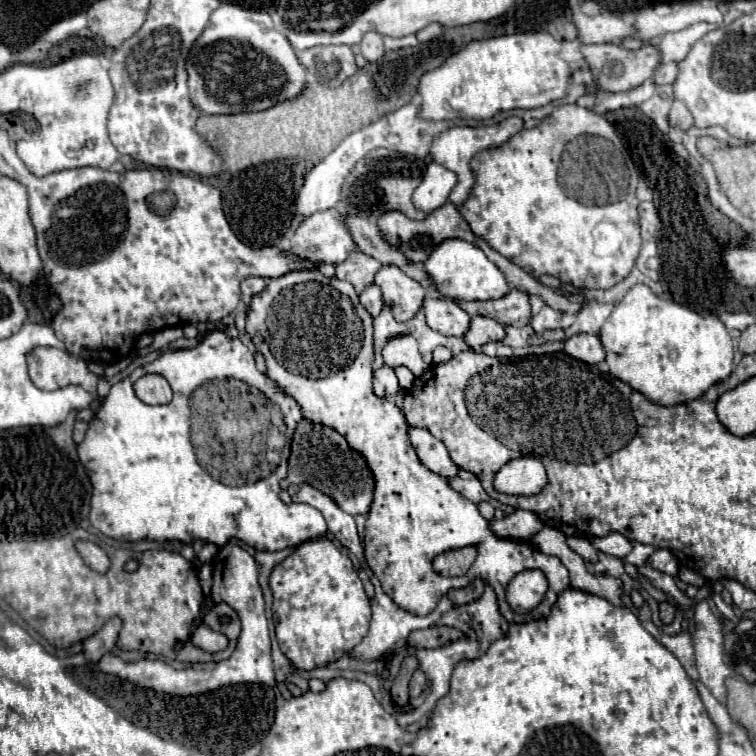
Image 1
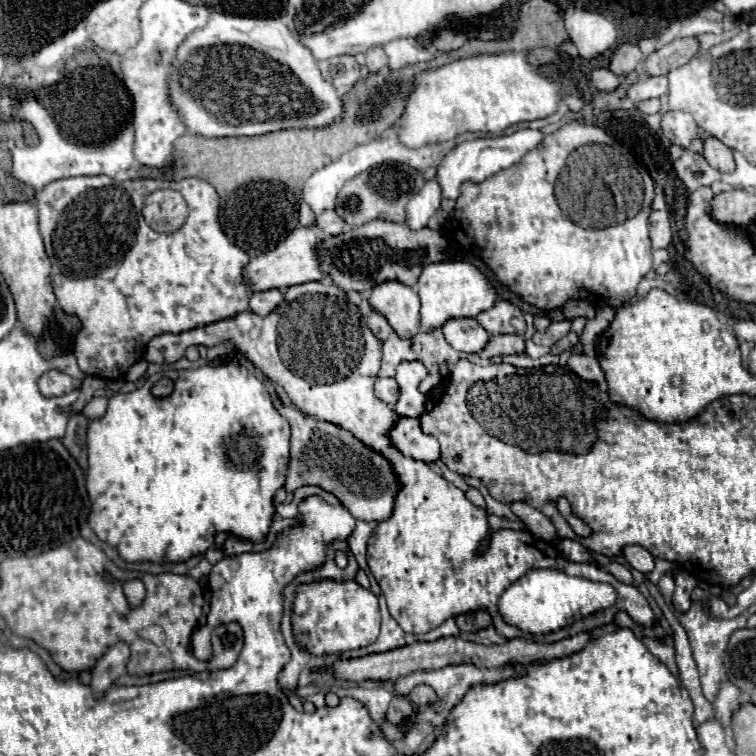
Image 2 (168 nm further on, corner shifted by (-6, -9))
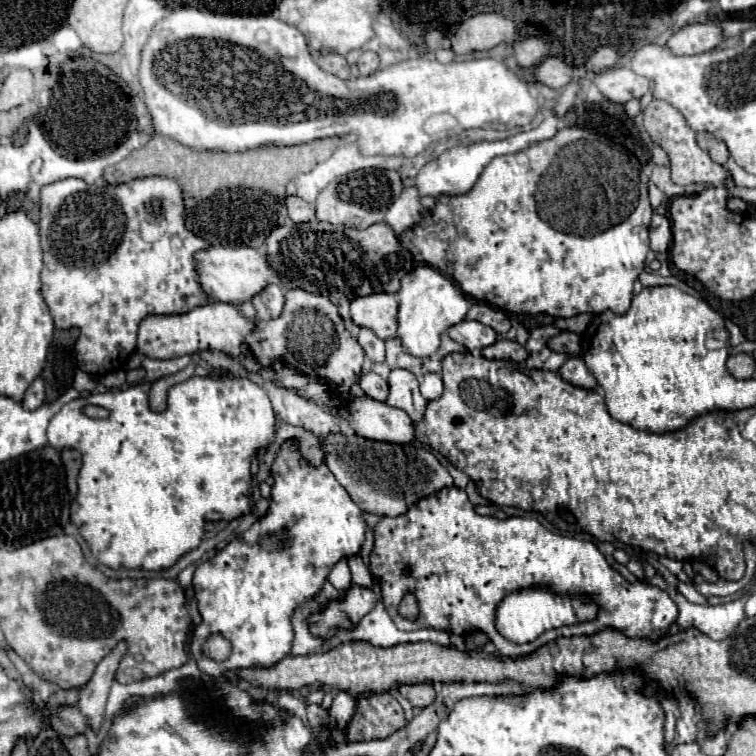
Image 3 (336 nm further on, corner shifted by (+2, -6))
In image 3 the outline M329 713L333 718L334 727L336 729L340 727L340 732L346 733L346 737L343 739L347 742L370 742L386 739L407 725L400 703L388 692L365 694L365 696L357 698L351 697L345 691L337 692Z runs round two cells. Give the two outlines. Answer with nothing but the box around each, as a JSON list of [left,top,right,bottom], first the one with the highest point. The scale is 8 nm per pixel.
[[329,691,357,732],[343,692,406,742]]

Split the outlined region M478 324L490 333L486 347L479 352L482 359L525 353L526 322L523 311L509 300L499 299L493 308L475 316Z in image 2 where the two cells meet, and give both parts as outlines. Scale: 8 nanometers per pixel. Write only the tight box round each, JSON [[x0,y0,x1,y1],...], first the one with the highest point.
[[475,299,527,337],[479,335,525,359]]

